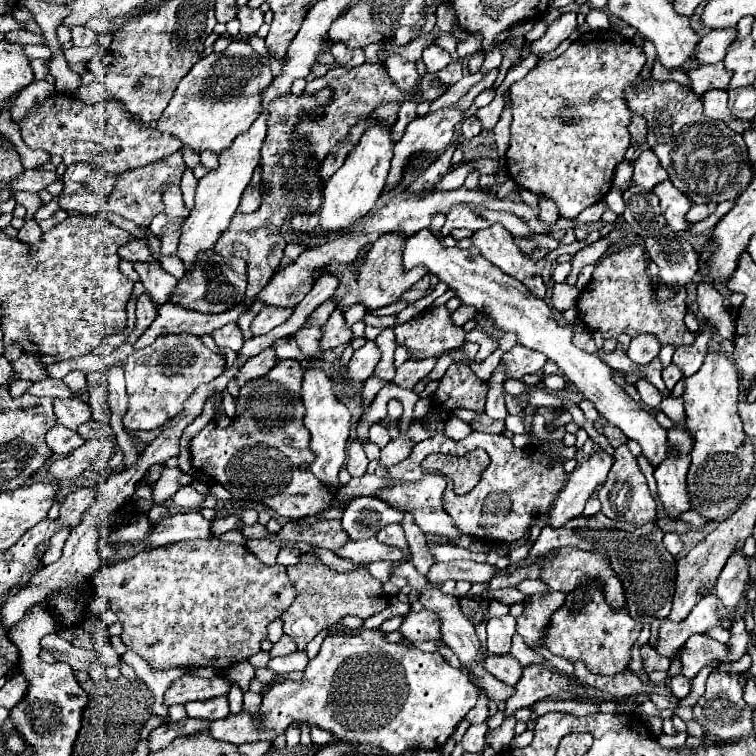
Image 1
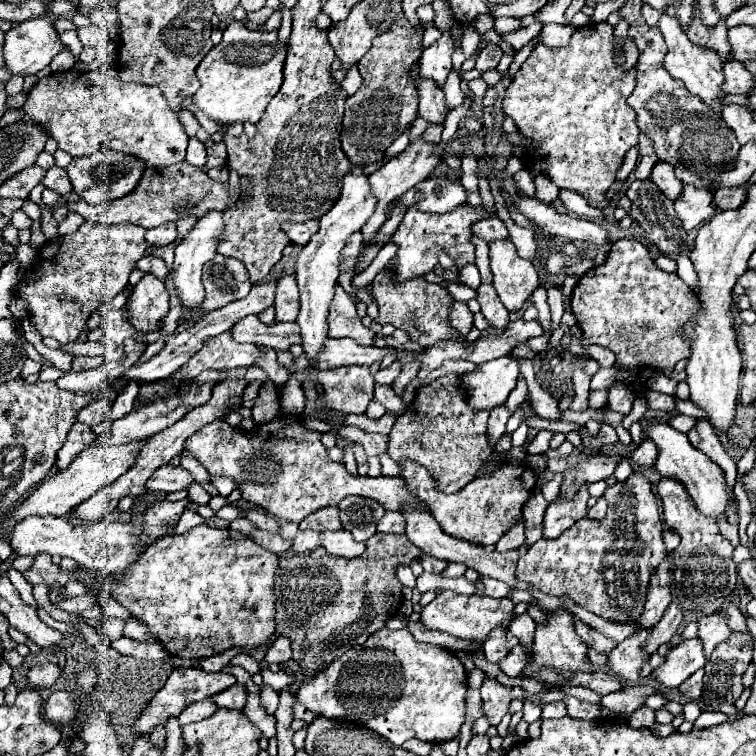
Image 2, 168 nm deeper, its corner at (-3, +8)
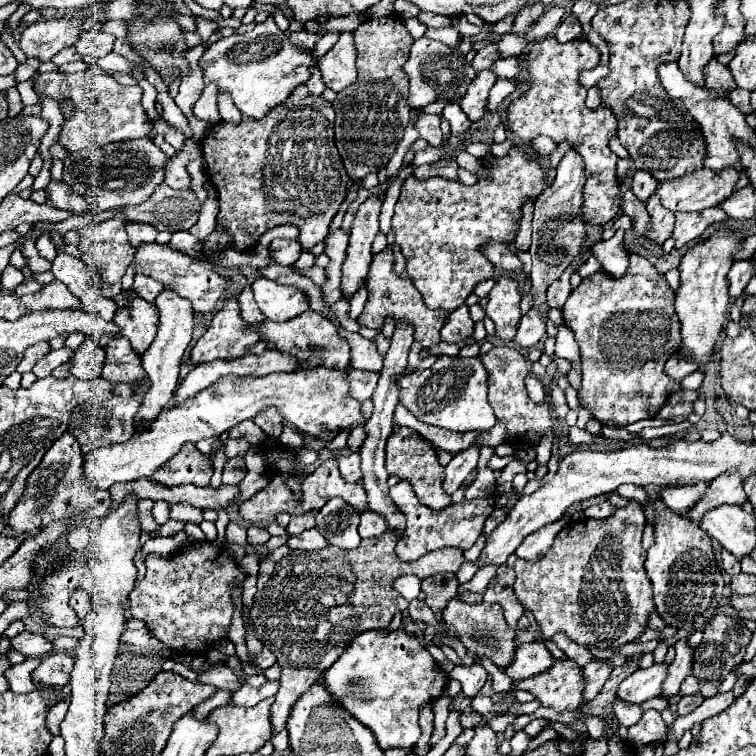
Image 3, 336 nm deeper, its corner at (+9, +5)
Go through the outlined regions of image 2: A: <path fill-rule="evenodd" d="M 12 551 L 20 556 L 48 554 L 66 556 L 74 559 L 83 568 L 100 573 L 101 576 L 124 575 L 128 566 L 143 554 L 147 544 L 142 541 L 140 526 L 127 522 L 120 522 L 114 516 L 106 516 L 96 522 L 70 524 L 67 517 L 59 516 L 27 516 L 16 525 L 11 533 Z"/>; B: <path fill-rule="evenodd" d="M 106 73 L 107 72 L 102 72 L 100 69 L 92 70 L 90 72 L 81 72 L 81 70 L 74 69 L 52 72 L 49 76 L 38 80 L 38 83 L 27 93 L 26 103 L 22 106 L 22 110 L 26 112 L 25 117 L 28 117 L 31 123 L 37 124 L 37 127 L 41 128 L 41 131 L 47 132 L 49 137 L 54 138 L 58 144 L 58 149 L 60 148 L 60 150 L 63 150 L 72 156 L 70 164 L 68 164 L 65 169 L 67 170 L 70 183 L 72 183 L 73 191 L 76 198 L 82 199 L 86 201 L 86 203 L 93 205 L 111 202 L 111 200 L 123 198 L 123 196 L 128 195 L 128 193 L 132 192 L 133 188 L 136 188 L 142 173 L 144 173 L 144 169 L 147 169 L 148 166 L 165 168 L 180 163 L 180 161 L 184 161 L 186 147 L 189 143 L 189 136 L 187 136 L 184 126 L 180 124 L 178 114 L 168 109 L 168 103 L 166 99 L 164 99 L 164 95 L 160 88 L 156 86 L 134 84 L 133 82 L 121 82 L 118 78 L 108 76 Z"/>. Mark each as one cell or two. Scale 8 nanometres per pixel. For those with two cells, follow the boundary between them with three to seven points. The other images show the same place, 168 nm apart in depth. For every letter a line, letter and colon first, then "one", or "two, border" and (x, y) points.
A: one
B: two, border (72, 157), (88, 155), (101, 149), (112, 149), (135, 156), (148, 165)

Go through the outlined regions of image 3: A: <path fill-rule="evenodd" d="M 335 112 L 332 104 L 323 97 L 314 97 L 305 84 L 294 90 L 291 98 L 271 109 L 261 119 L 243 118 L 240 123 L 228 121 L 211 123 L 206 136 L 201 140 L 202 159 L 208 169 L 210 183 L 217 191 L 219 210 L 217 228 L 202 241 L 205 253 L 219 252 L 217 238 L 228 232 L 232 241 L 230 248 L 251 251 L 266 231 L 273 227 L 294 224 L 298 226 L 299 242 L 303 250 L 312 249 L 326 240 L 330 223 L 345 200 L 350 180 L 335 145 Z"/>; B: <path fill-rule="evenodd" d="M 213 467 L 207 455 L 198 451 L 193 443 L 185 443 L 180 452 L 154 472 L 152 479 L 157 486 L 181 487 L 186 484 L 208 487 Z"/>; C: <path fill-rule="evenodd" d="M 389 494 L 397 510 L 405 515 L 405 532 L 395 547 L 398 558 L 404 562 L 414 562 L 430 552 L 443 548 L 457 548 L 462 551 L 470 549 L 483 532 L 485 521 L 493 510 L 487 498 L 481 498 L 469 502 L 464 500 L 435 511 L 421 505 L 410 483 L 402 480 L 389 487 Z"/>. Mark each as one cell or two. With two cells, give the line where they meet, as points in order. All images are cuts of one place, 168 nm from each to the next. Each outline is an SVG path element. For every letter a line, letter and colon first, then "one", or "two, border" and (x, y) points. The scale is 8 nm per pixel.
A: one
B: one
C: one

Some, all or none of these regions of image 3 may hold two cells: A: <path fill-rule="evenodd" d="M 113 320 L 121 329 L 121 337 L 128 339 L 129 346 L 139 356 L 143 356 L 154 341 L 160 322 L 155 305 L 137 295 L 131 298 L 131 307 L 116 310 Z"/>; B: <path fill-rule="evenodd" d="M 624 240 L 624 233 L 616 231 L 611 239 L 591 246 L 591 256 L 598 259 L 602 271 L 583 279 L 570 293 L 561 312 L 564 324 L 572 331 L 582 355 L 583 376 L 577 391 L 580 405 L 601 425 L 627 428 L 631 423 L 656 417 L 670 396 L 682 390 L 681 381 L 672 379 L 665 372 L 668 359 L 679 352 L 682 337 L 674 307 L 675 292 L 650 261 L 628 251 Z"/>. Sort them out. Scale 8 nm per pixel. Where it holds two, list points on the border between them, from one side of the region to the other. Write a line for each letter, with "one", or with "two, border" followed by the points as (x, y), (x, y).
A: one
B: two, border (631, 253), (628, 268), (622, 277), (613, 278), (602, 271)

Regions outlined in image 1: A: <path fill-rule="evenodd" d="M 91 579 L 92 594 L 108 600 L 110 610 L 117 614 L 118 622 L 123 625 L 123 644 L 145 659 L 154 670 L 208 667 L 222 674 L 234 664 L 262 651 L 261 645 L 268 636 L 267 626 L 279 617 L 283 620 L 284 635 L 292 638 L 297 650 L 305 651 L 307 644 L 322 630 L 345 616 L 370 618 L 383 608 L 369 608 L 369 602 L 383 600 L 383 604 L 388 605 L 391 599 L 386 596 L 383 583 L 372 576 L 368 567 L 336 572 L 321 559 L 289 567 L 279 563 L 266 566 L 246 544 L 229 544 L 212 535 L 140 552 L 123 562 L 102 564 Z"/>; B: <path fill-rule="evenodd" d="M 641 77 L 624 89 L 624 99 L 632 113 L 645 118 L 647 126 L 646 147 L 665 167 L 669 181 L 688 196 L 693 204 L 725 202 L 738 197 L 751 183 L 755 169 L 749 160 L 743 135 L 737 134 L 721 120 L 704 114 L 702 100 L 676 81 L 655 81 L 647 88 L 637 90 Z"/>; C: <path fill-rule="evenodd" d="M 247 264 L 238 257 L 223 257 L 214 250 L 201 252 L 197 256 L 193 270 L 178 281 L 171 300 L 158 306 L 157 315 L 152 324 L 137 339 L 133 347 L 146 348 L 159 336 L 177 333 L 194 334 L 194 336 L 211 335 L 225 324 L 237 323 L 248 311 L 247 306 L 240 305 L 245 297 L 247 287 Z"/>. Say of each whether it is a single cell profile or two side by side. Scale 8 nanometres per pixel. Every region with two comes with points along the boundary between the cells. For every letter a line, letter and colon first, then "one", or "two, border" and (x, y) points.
A: two, border (286, 567), (285, 573), (289, 583), (295, 590), (295, 595), (280, 616)
B: one
C: two, border (170, 300), (182, 307), (205, 314), (226, 311), (237, 304), (239, 305)

